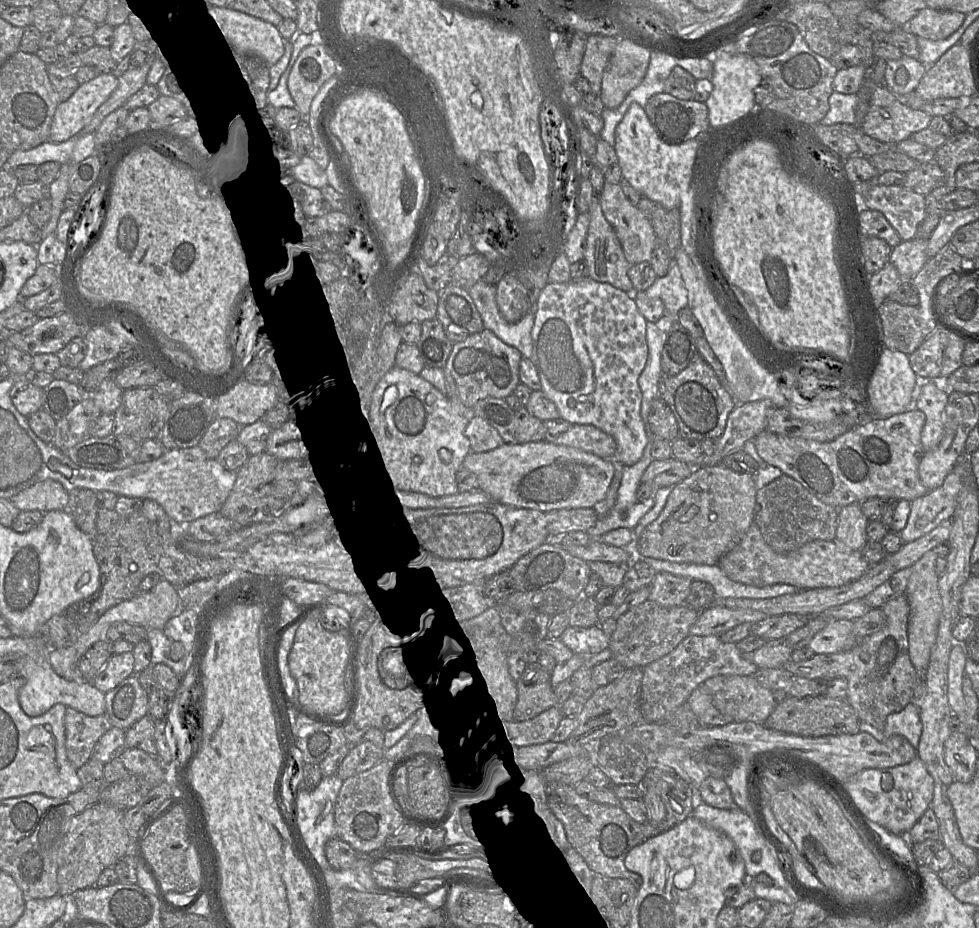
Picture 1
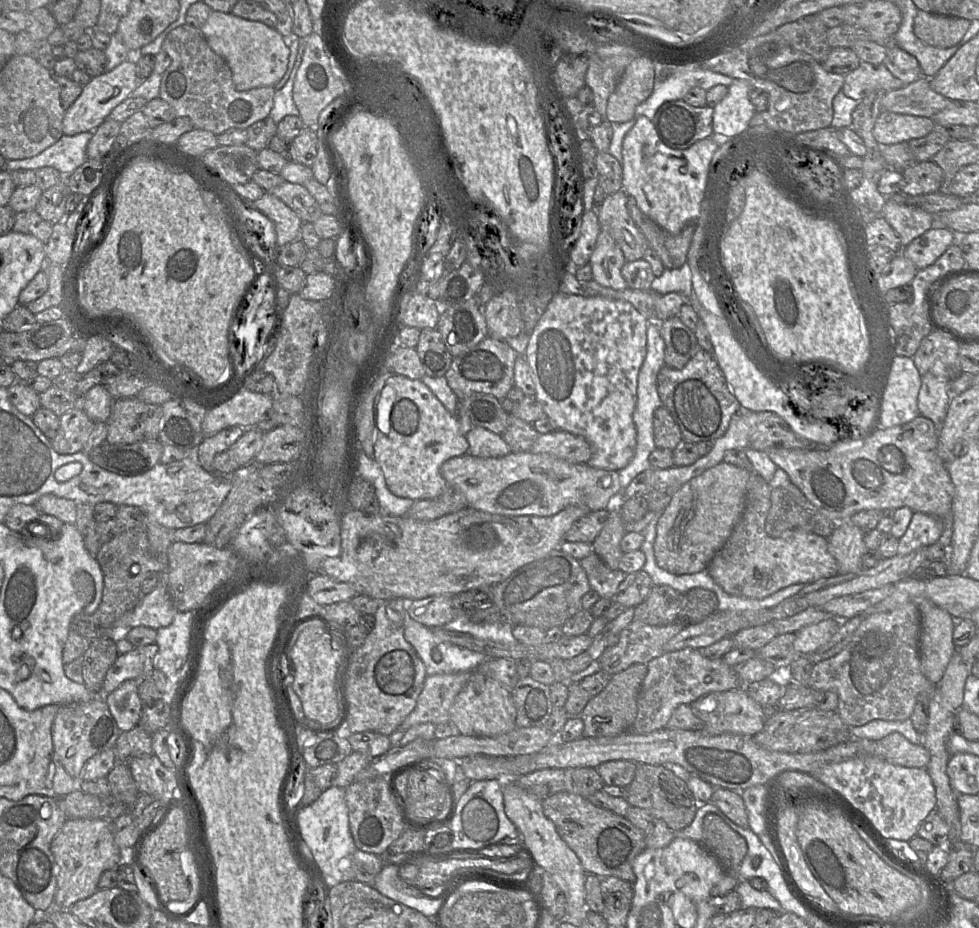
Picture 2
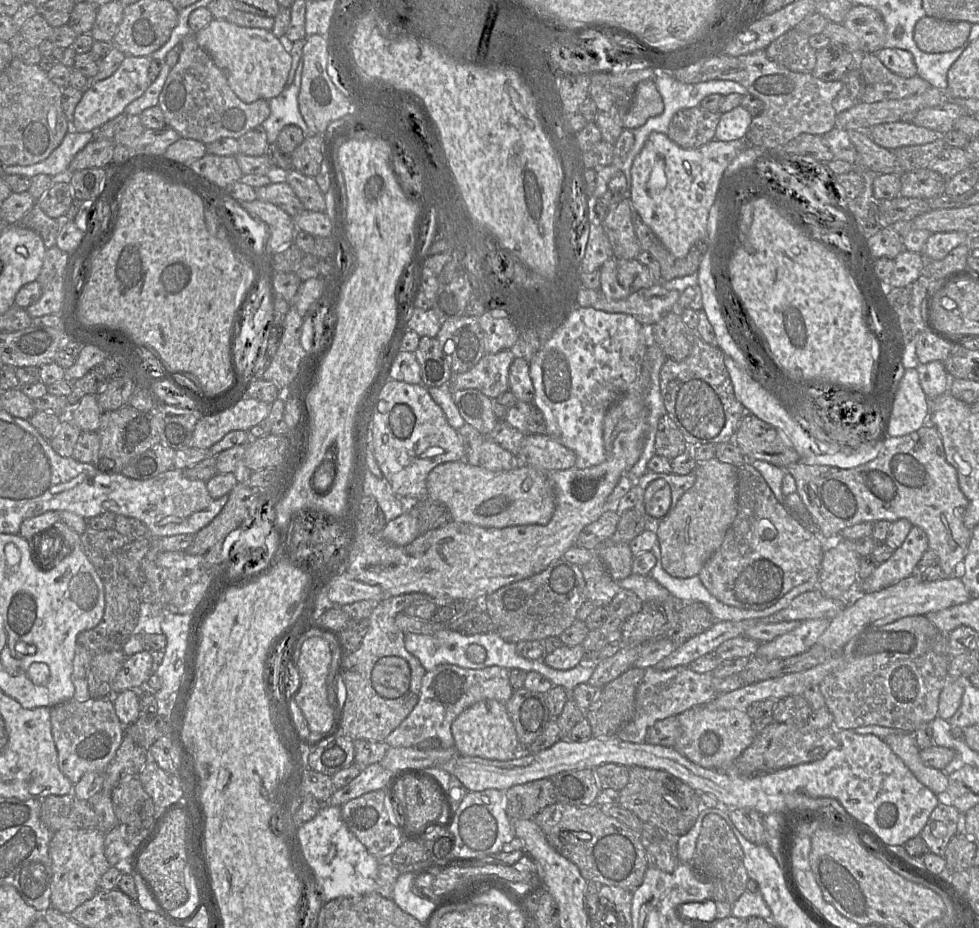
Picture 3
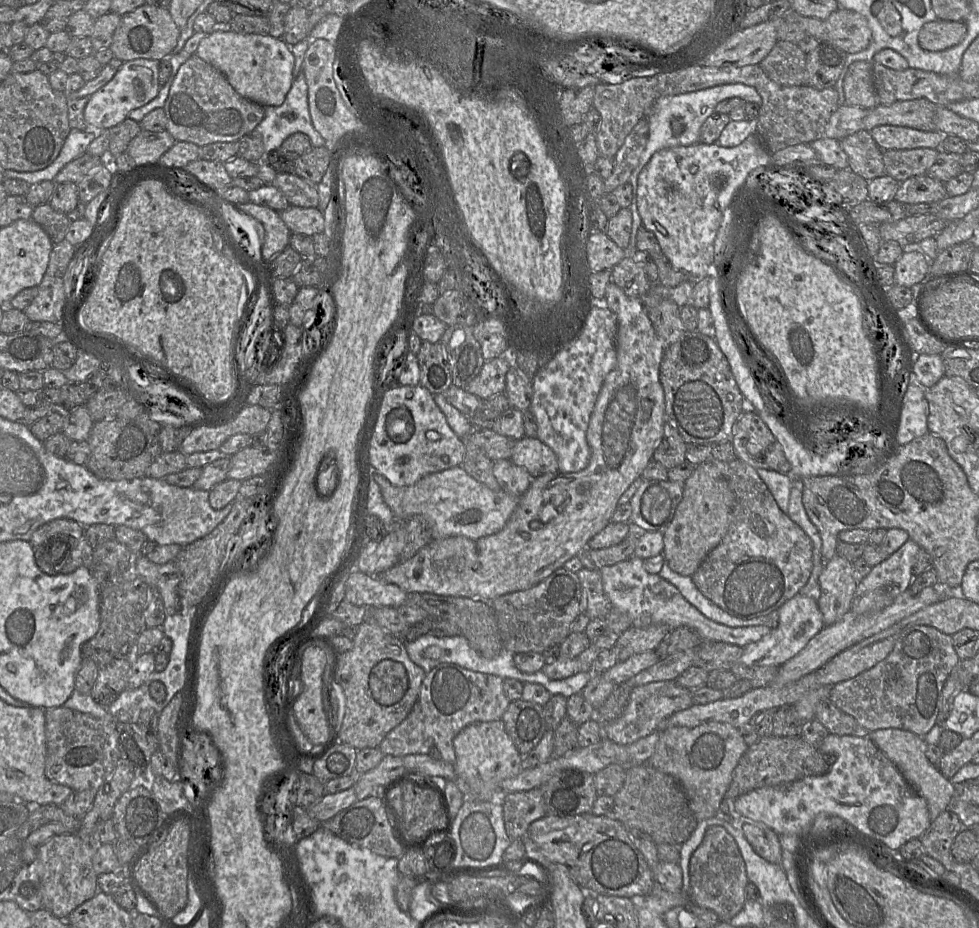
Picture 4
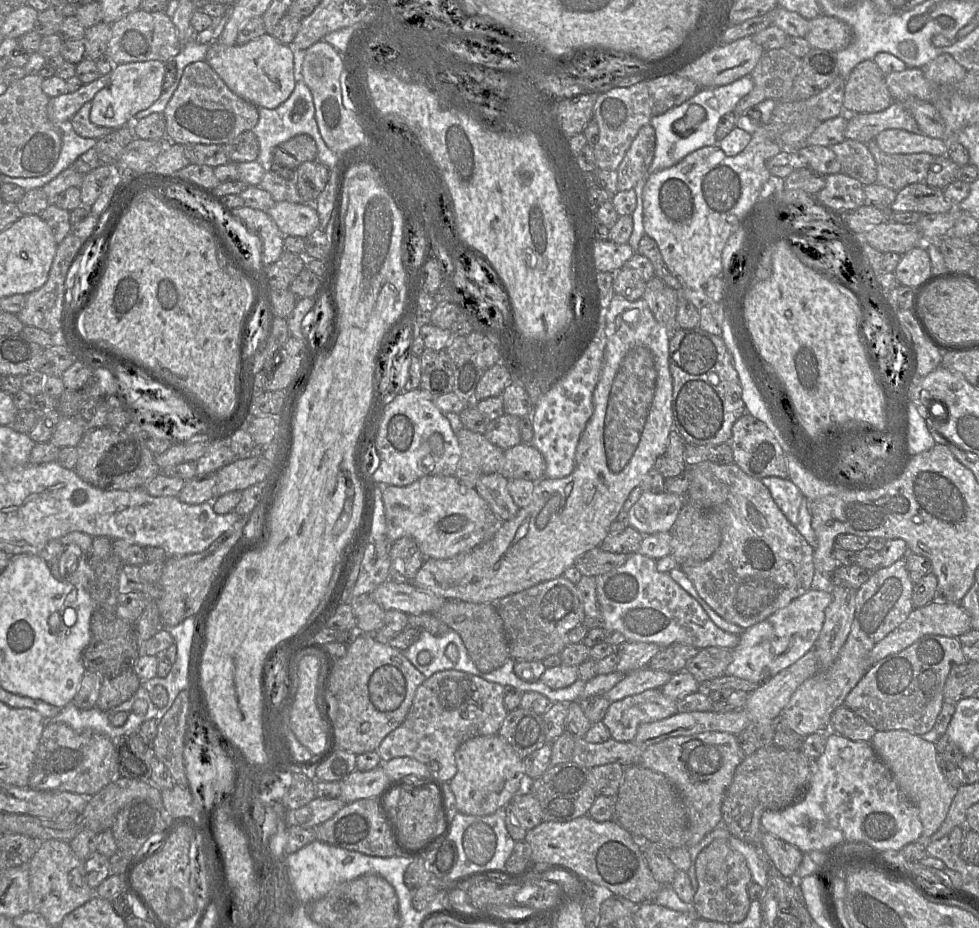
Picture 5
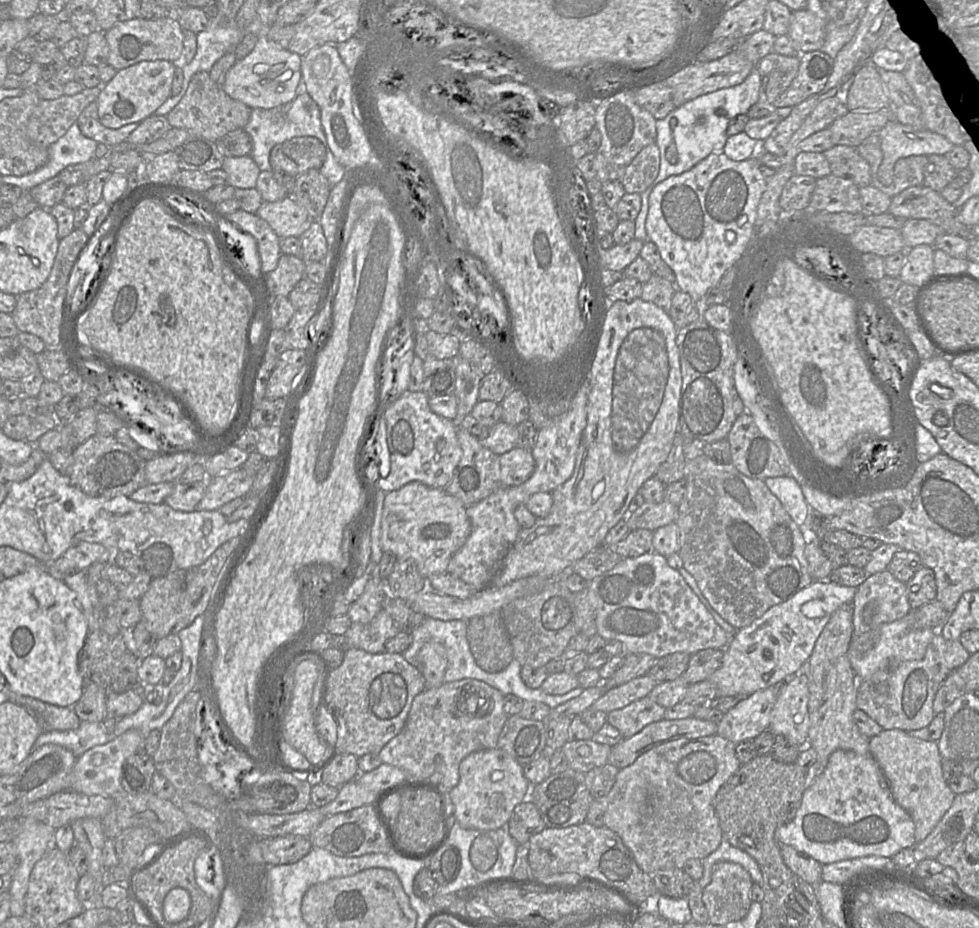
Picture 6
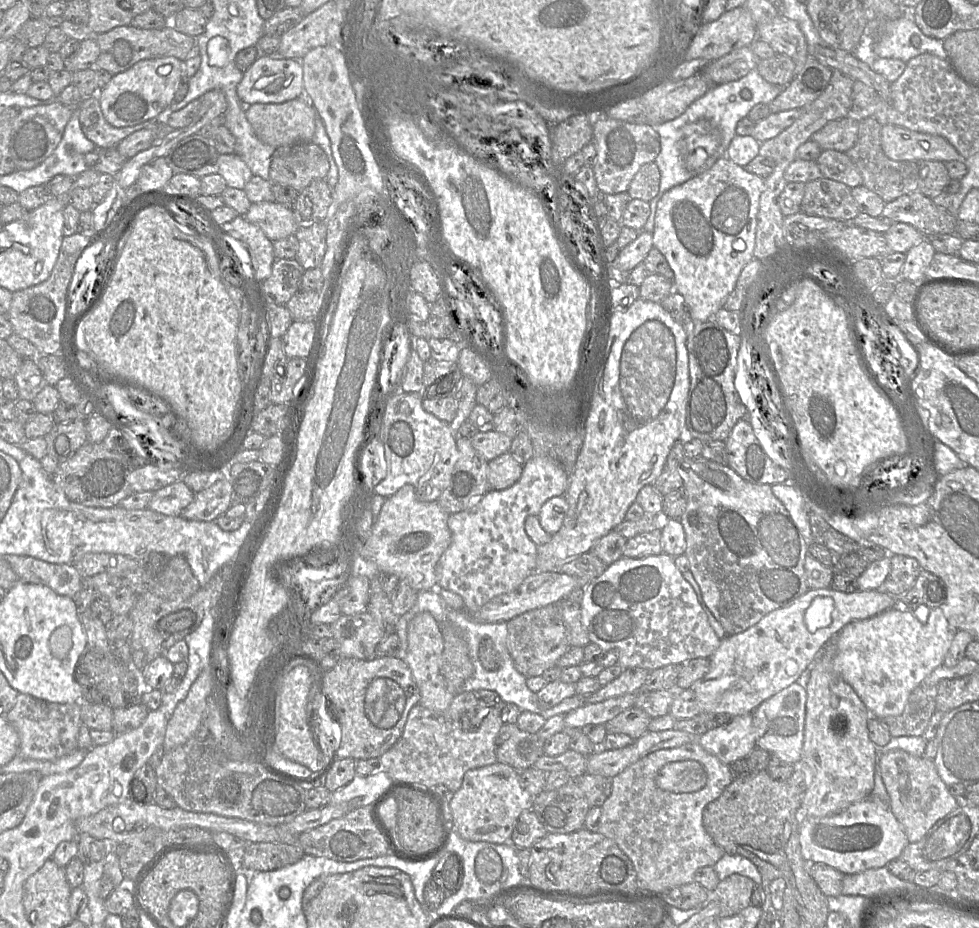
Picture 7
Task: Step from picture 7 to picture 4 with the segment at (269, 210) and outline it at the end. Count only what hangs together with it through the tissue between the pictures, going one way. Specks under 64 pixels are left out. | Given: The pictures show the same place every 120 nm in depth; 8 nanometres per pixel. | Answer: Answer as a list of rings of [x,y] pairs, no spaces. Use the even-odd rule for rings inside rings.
[[[289,205],[278,213],[291,233],[313,236],[324,231],[325,220],[323,212],[317,207],[303,208]]]

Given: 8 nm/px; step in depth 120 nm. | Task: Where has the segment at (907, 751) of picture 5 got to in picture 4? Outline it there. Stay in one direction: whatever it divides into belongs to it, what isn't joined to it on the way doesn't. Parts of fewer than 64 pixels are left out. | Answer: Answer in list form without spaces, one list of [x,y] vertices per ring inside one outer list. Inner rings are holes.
[[[885,728],[872,731],[869,738],[895,764],[914,790],[926,800],[931,821],[950,807],[955,799],[955,785],[931,764],[925,754],[927,743],[922,737],[907,730]]]

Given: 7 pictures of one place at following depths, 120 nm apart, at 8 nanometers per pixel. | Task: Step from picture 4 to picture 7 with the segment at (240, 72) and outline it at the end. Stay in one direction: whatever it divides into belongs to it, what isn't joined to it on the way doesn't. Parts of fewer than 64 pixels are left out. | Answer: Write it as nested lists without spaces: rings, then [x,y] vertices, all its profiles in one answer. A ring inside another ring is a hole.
[[[278,54],[260,55],[243,72],[237,94],[245,105],[255,103],[282,103],[299,97],[303,90],[303,69],[300,60],[288,59]]]

